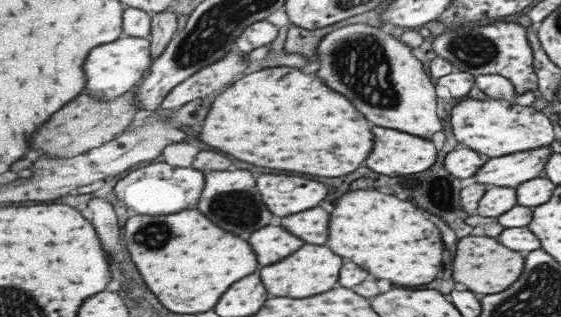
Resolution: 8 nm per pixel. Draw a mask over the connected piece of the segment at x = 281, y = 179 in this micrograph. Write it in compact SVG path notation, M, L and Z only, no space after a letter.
M262 174L258 188L268 208L282 218L316 208L330 194L326 184L284 174Z

